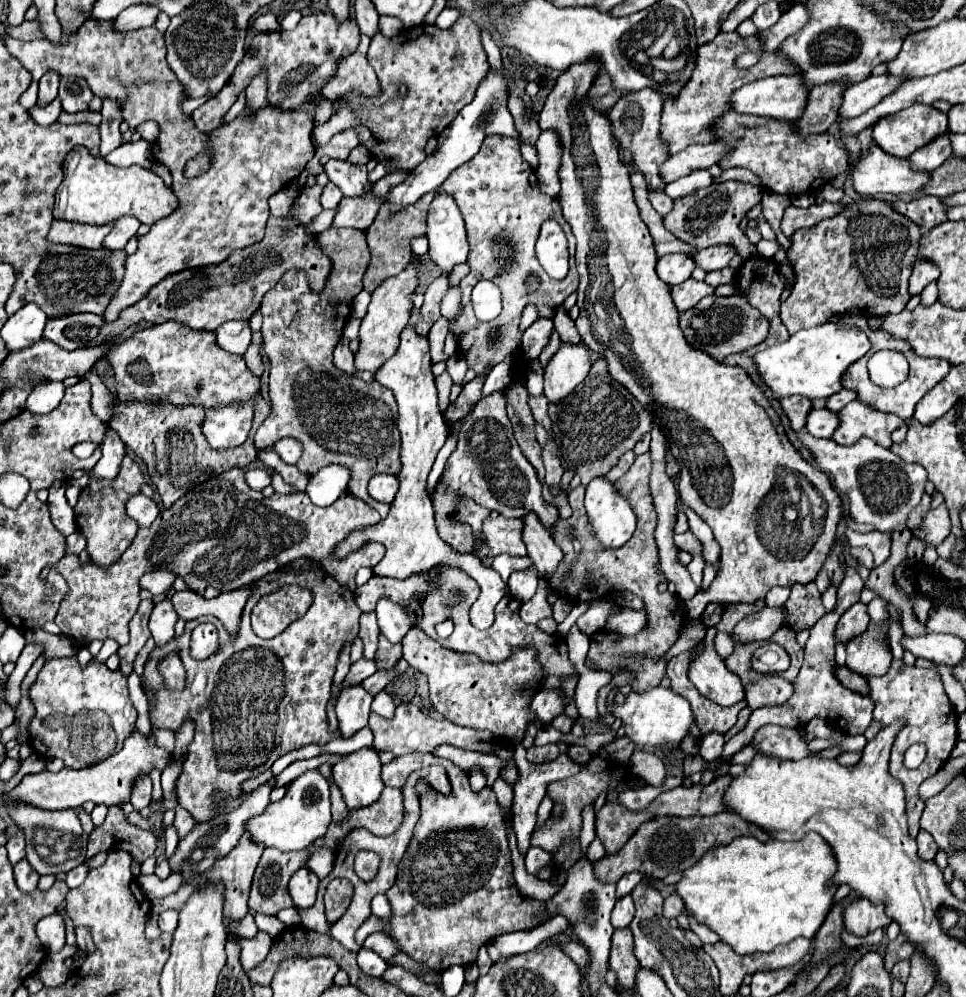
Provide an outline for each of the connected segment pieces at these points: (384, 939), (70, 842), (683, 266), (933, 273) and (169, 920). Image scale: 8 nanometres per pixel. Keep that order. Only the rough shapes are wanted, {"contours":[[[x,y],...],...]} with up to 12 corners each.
{"contours":[[[382,932],[366,938],[364,948],[384,960],[398,952],[396,942]],[[6,804],[40,876],[84,862],[76,810]],[[686,254],[658,258],[656,272],[670,286],[688,280],[694,260]],[[918,260],[910,276],[910,296],[920,294],[936,282],[936,264]],[[176,910],[162,912],[158,926],[172,934],[178,926]]]}

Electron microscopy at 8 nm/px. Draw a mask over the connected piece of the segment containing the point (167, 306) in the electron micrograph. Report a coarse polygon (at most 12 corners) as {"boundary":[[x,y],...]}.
{"boundary":[[320,186],[264,240],[164,278],[86,346],[142,320],[216,330],[250,320],[290,268],[320,292],[330,260],[308,232]]}

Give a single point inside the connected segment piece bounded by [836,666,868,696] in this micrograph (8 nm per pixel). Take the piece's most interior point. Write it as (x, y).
(857, 683)

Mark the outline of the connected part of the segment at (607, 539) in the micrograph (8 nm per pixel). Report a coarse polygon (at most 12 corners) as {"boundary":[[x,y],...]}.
{"boundary":[[606,478],[586,486],[584,506],[600,544],[620,548],[636,516]]}

